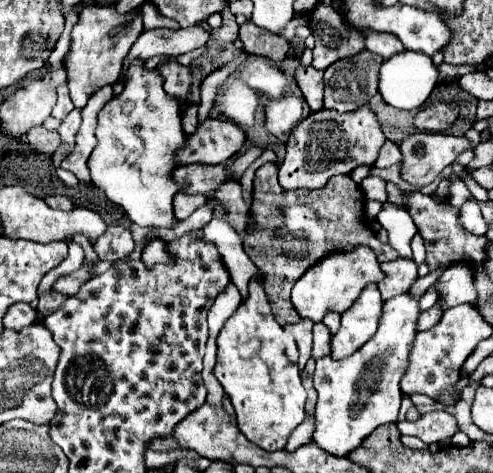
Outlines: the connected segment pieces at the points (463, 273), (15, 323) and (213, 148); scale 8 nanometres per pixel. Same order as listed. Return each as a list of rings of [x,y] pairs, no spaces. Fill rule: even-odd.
[[[458,262],[442,272],[442,276],[434,282],[438,292],[438,300],[442,310],[458,306],[458,304],[474,304],[476,290],[474,290],[474,270],[468,262]]]
[[[26,302],[14,304],[14,308],[10,308],[10,312],[4,316],[4,328],[6,330],[18,332],[18,330],[22,330],[34,322],[36,322],[36,310]]]
[[[210,118],[192,136],[182,152],[178,152],[178,162],[186,164],[224,164],[228,158],[240,152],[246,142],[246,132],[232,120]]]

